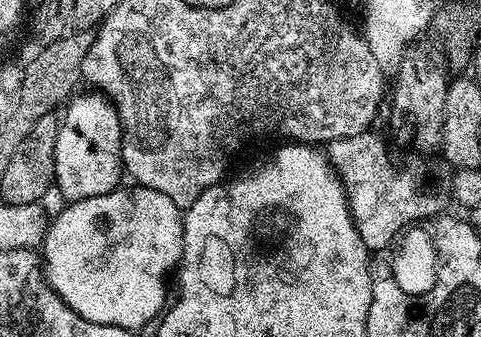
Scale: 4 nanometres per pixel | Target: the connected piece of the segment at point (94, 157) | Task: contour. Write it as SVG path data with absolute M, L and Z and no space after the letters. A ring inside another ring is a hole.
M99 94L91 95L95 96L76 95L66 105L67 113L62 113L55 139L54 187L57 192L59 188L67 202L109 194L125 180L123 127L119 115L110 99Z

